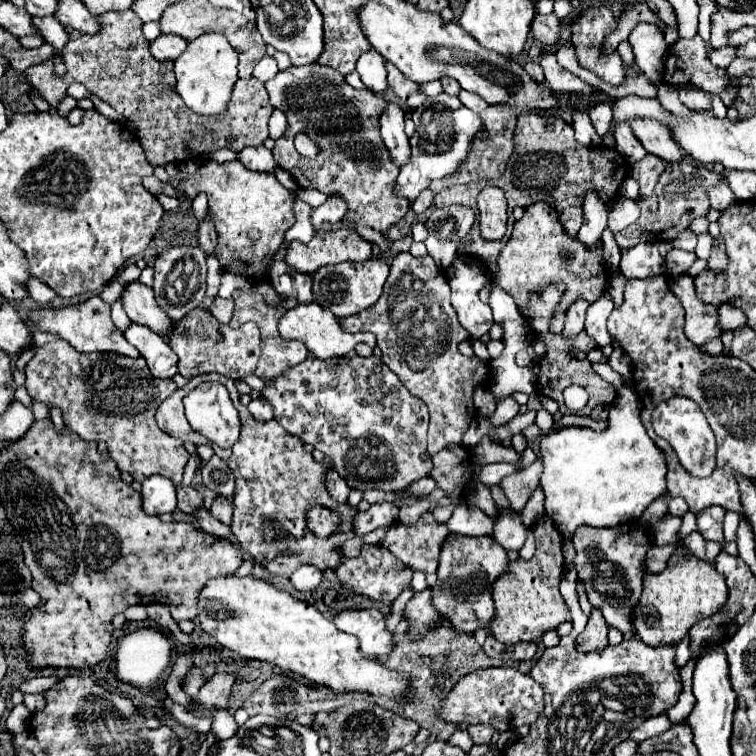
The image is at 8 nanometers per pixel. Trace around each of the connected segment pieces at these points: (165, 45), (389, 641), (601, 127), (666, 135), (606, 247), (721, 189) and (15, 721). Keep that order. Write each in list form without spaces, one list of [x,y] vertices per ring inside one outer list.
[[[161,34],[151,42],[151,54],[165,62],[165,60],[175,60],[187,46],[187,40],[175,34]]]
[[[345,610],[337,614],[335,626],[359,638],[361,650],[379,660],[387,660],[395,648],[393,634],[387,630],[385,616],[379,610]]]
[[[597,104],[597,106],[591,106],[589,108],[589,118],[597,130],[599,136],[605,136],[607,130],[609,130],[609,122],[611,122],[611,108],[605,106],[605,104]]]
[[[635,118],[629,120],[631,128],[635,130],[635,136],[643,142],[645,150],[669,164],[681,162],[683,154],[677,146],[677,142],[671,138],[671,132],[657,120],[647,120],[647,118]]]
[[[609,228],[603,230],[601,240],[603,240],[603,258],[607,260],[607,264],[609,264],[609,272],[613,274],[613,272],[617,270],[617,266],[619,266],[621,250],[619,250],[619,246],[617,246],[617,242],[615,242],[615,238],[613,238],[613,232],[611,232]]]
[[[725,180],[717,182],[715,186],[709,186],[707,198],[709,198],[711,208],[715,208],[715,210],[723,210],[723,208],[727,208],[731,202],[735,202],[735,194],[731,192],[731,188],[727,186]]]
[[[17,704],[11,714],[7,716],[7,730],[15,736],[15,734],[21,734],[27,730],[29,726],[29,720],[31,720],[31,712],[27,710],[25,704]]]

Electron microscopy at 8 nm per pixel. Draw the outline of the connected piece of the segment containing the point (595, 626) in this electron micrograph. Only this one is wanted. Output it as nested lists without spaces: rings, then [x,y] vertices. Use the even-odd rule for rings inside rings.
[[[593,610],[591,618],[587,622],[587,628],[577,638],[577,650],[581,650],[581,652],[601,650],[603,646],[609,644],[607,632],[609,632],[609,626],[607,626],[605,618],[601,616],[599,610]]]

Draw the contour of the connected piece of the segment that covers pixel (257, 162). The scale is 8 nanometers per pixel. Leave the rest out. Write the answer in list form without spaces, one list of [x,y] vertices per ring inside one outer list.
[[[255,146],[255,148],[241,150],[239,160],[243,162],[243,166],[247,166],[255,172],[273,172],[277,168],[273,152],[267,150],[265,146]]]

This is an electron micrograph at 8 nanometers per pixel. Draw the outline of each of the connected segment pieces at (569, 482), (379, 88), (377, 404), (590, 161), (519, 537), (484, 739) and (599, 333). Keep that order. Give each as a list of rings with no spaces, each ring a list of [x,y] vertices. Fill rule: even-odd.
[[[623,384],[621,398],[611,406],[607,430],[595,432],[591,428],[567,426],[541,438],[539,456],[543,460],[543,474],[539,484],[545,494],[545,514],[553,520],[563,538],[571,538],[581,524],[613,528],[637,520],[655,498],[667,492],[665,458],[647,436],[639,414],[639,396]]]
[[[369,50],[367,54],[361,54],[357,62],[357,72],[363,80],[363,84],[375,92],[381,94],[387,90],[387,70],[385,70],[385,58],[377,54],[375,50]]]
[[[309,354],[301,364],[297,366],[291,366],[287,368],[285,372],[281,372],[279,376],[275,376],[263,390],[261,390],[261,396],[273,406],[273,414],[275,414],[275,420],[291,434],[295,434],[297,438],[301,438],[305,444],[311,444],[315,446],[317,450],[321,450],[325,456],[329,456],[333,460],[333,468],[335,472],[339,472],[347,484],[351,488],[359,488],[359,490],[369,490],[369,488],[375,488],[375,490],[385,490],[385,492],[395,492],[395,490],[401,490],[405,486],[409,486],[411,482],[417,482],[421,478],[427,478],[429,472],[431,472],[431,458],[429,458],[429,452],[427,452],[427,426],[429,426],[429,410],[425,406],[425,402],[421,398],[415,398],[403,384],[401,380],[381,362],[381,358],[377,356],[369,356],[369,358],[361,358],[361,356],[353,356],[353,358],[331,358],[331,362],[323,362],[319,358],[315,358],[313,354]]]
[[[533,112],[521,114],[515,128],[515,150],[507,162],[505,172],[495,180],[479,180],[461,186],[449,186],[435,196],[435,206],[463,204],[477,210],[477,196],[485,186],[497,186],[505,192],[509,202],[509,228],[513,226],[513,208],[531,206],[535,202],[547,202],[559,212],[561,224],[569,236],[577,236],[583,222],[583,194],[589,188],[599,190],[605,202],[611,202],[619,194],[619,186],[629,170],[623,156],[609,148],[581,146],[573,136],[573,126],[559,116],[537,116]]]
[[[499,510],[499,516],[495,522],[495,540],[509,552],[509,550],[521,550],[525,538],[527,538],[527,526],[521,524],[521,518],[517,512]]]
[[[469,726],[467,728],[473,744],[489,744],[491,742],[491,736],[495,730],[491,730],[491,726]]]
[[[603,292],[587,310],[587,320],[585,320],[585,332],[597,340],[597,344],[603,348],[611,342],[609,334],[607,334],[607,318],[613,310],[613,298],[609,292]]]

